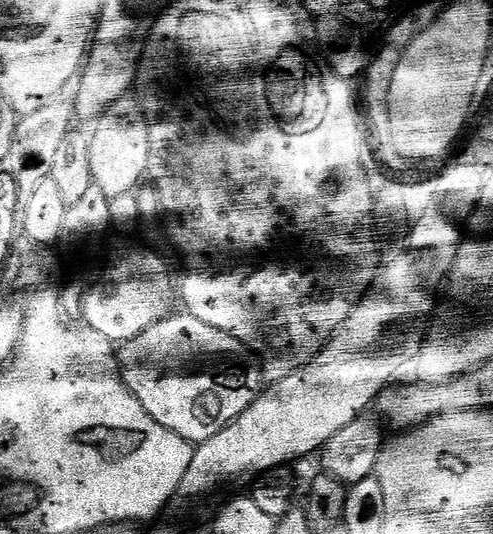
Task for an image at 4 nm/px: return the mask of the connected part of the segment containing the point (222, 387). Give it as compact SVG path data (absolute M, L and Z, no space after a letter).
M173 314L133 340L125 341L118 356L125 365L136 364L136 384L131 385L131 390L134 398L142 402L142 410L158 426L166 426L166 430L189 440L193 446L214 438L218 430L249 408L262 391L262 369L257 357L230 334L214 330L214 326L206 326L206 322L198 322L198 318L187 314Z

